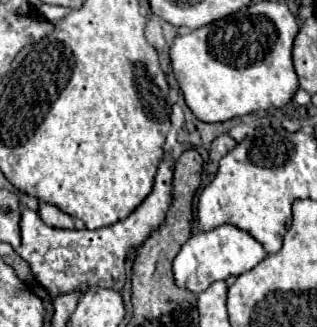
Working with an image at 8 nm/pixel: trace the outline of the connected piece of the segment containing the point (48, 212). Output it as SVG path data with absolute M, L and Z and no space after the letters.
M40 203L40 217L46 225L50 227L58 227L58 229L84 229L84 223L72 215L62 213L58 207L48 205L48 203Z

